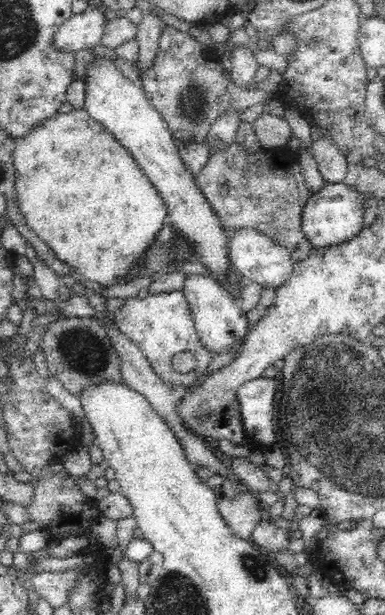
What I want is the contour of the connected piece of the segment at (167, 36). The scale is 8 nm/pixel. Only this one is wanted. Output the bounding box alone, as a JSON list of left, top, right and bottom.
[140,22,231,143]

